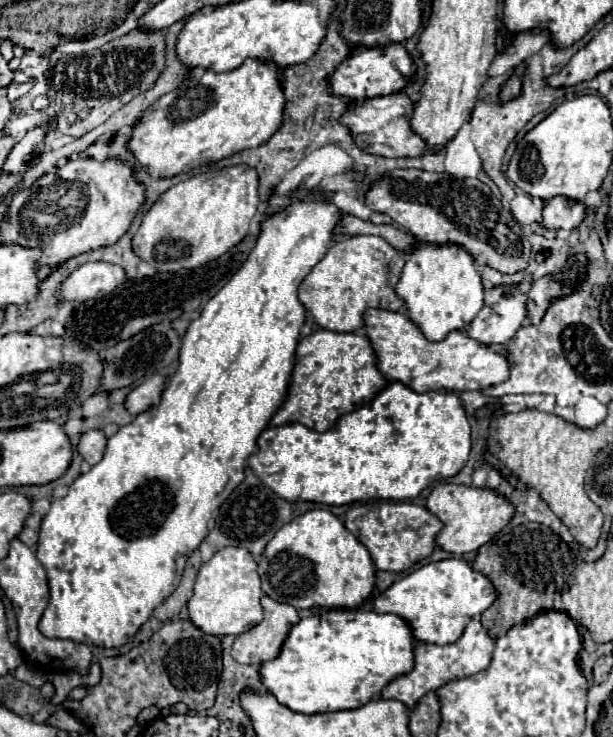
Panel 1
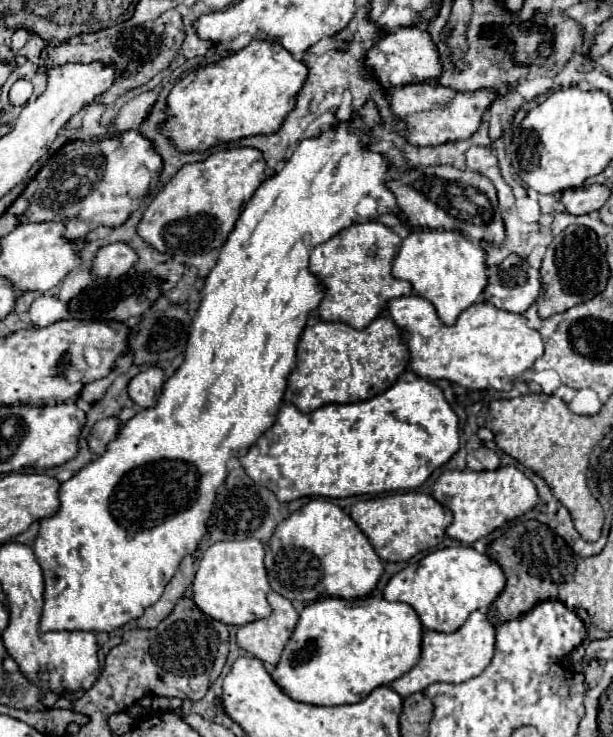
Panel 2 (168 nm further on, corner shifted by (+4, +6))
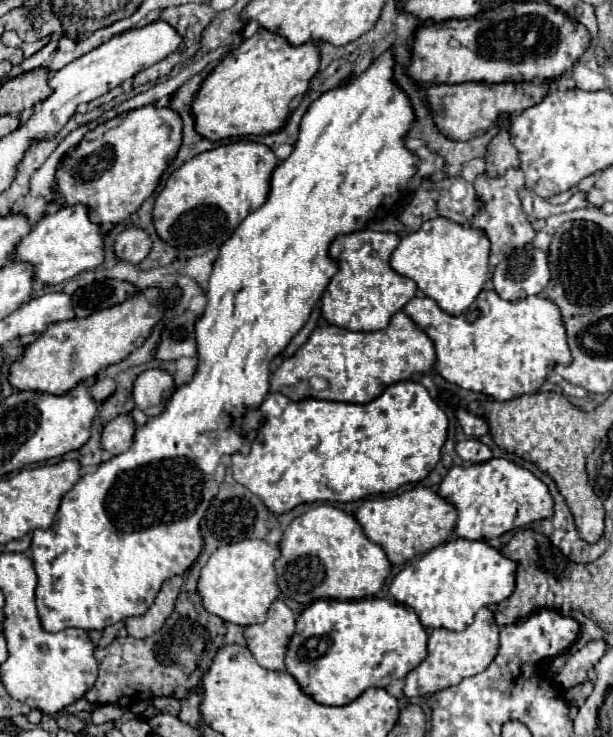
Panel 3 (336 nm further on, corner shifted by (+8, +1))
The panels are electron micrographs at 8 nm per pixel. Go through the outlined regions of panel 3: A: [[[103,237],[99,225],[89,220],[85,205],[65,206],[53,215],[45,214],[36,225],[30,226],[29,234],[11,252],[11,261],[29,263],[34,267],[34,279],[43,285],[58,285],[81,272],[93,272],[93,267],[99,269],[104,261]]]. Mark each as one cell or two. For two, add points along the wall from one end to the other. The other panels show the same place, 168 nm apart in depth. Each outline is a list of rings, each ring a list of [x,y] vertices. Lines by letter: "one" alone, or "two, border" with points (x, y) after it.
A: one

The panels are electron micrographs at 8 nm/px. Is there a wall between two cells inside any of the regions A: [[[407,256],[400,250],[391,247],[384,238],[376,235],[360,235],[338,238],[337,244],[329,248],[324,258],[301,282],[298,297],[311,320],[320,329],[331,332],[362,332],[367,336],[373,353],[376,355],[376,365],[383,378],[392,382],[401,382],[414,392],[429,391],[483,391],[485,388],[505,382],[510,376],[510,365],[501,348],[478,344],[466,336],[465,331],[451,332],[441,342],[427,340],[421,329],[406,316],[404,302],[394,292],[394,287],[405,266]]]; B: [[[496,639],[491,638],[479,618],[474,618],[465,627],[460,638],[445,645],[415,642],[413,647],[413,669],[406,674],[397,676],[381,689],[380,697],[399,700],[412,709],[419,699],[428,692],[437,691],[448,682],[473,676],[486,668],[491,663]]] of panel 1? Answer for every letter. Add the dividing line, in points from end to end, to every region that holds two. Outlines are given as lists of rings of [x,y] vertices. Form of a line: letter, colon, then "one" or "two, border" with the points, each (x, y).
A: two, border (402, 312), (369, 307), (362, 314), (361, 331)
B: one

